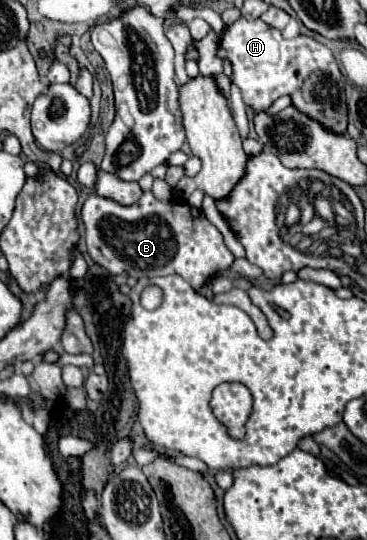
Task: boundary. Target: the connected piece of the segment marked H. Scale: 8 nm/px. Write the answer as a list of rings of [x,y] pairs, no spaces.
[[[240,18],[226,28],[218,56],[230,58],[234,68],[234,84],[242,90],[244,102],[254,112],[268,108],[278,96],[290,94],[292,102],[308,116],[322,122],[322,126],[338,134],[346,132],[348,106],[342,74],[330,48],[314,38],[296,36],[292,40],[284,40],[278,30],[266,26],[262,20],[248,22],[246,18]]]

